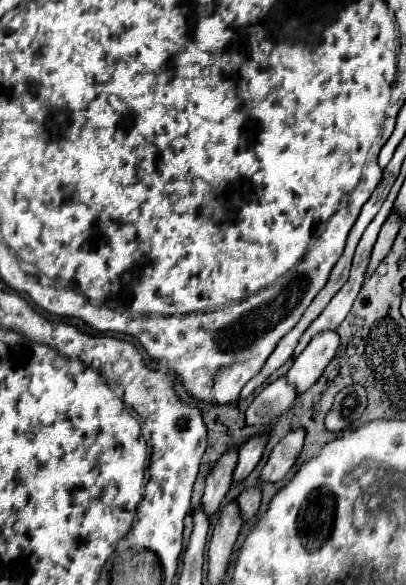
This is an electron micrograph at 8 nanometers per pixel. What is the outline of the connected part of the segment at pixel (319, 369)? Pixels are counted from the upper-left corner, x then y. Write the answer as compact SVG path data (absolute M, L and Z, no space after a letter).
M337 332L317 334L317 338L313 338L313 342L309 342L309 346L295 358L285 378L289 384L295 386L297 394L303 394L317 382L327 364L333 360L337 346L339 346Z

